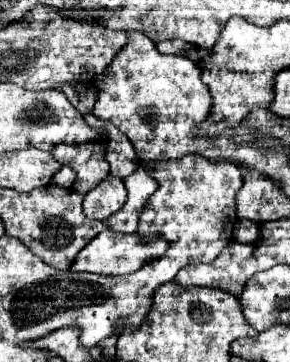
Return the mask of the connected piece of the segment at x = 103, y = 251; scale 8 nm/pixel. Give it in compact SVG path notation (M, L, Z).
M102 230L92 242L88 242L86 248L82 248L72 264L72 270L80 270L80 272L94 272L94 274L104 274L104 276L120 276L120 274L130 274L140 270L144 264L156 260L158 256L162 256L168 250L168 242L162 238L154 238L144 242L140 238L140 234L122 234L116 230Z

